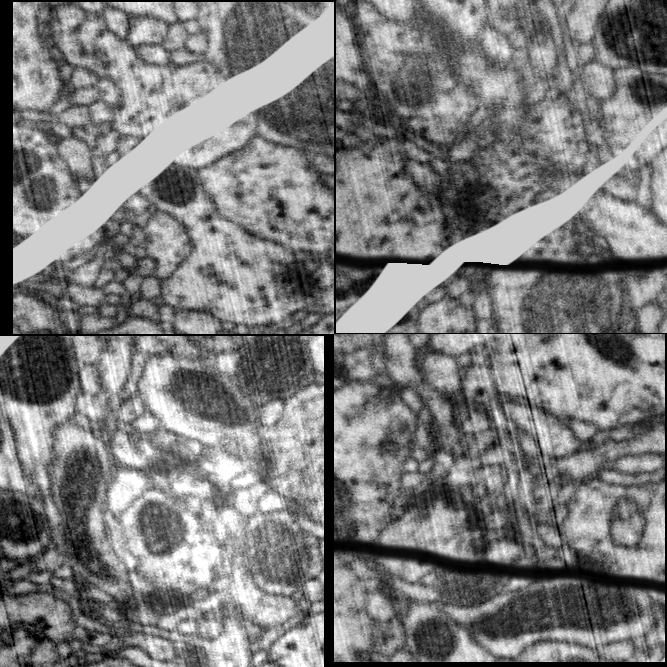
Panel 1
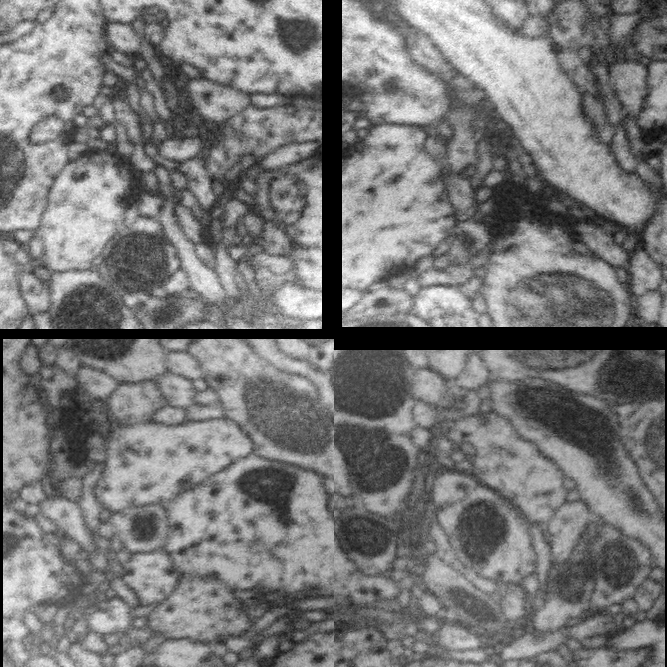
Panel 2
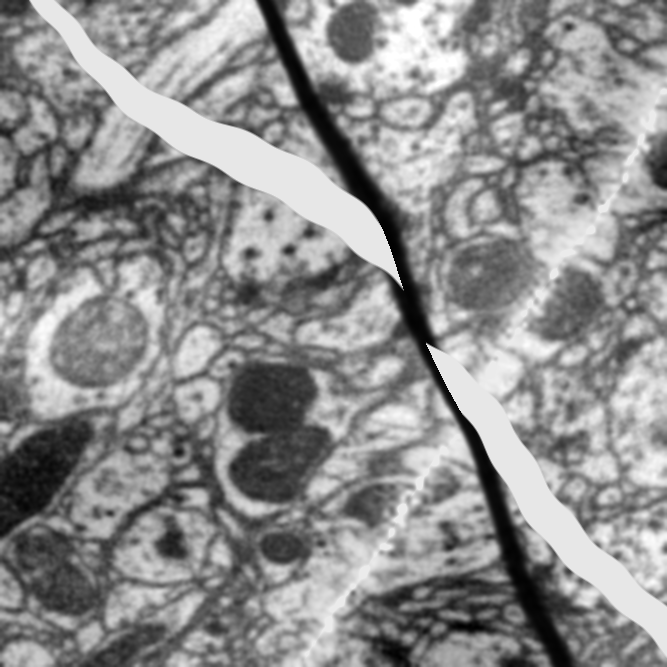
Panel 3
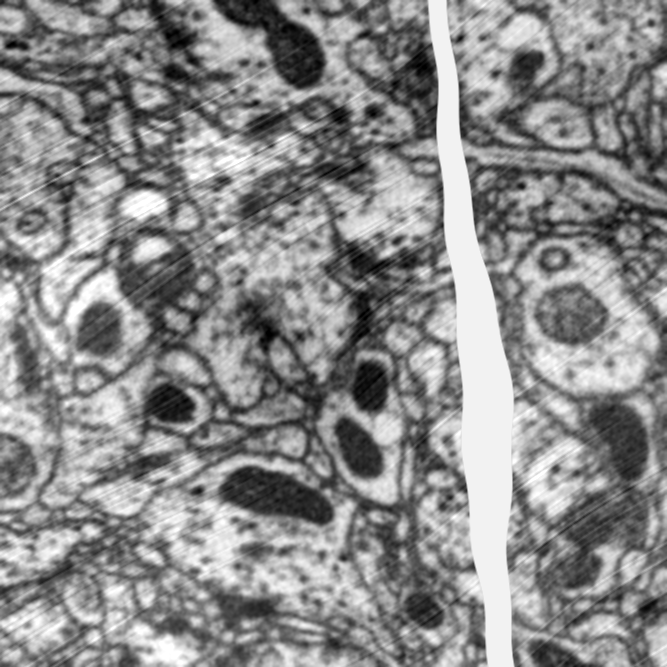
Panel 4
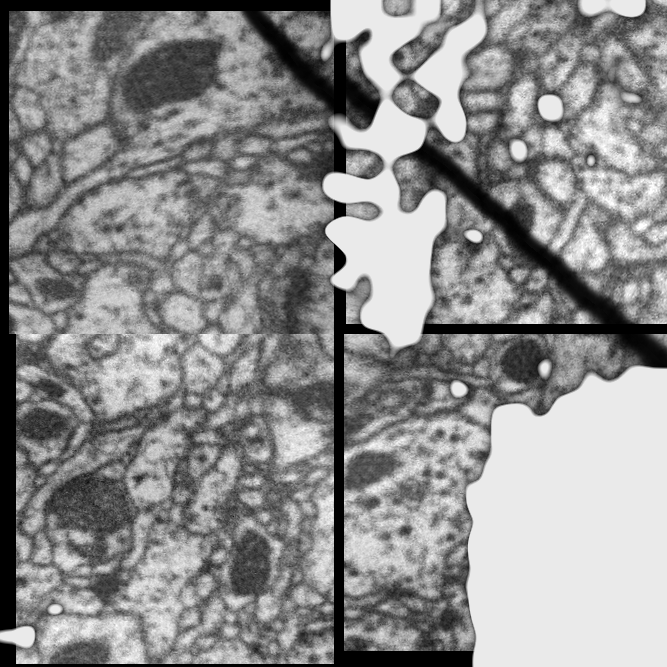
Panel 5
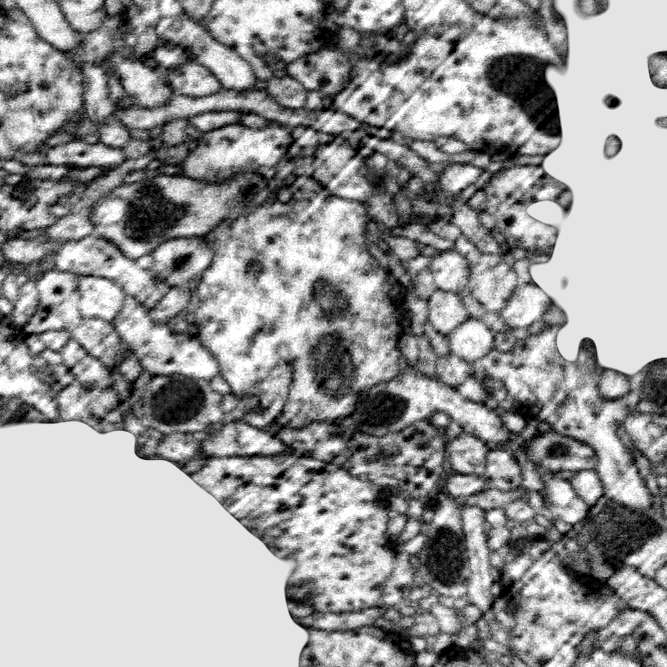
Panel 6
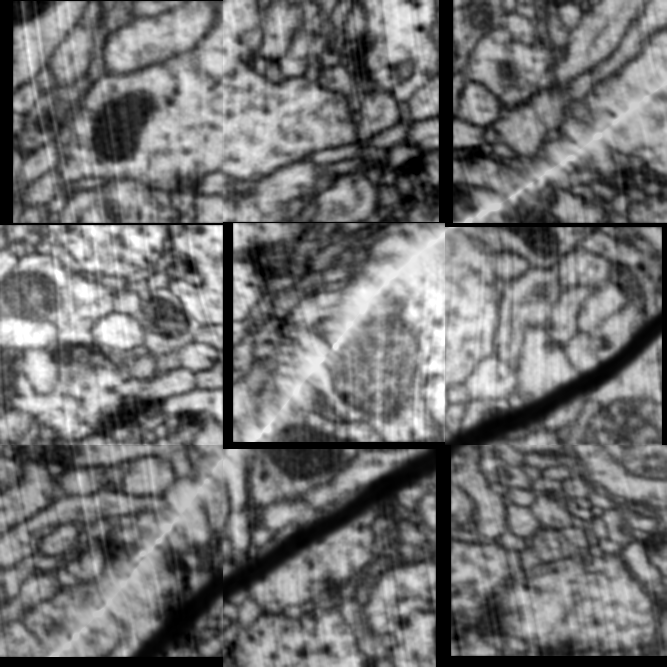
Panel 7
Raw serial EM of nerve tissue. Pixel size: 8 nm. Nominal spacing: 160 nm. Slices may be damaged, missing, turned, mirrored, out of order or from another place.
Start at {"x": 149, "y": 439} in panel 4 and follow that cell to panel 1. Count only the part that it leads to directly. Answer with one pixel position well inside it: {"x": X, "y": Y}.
{"x": 147, "y": 32}

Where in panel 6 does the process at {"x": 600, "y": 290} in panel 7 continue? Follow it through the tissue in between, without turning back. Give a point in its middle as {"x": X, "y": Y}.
{"x": 100, "y": 297}

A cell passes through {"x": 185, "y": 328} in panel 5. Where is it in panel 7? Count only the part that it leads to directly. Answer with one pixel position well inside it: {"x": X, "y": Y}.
{"x": 116, "y": 331}

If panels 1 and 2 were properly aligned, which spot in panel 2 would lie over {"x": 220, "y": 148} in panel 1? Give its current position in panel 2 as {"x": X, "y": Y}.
{"x": 200, "y": 477}

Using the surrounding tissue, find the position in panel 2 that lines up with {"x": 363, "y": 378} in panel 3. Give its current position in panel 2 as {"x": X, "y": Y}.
{"x": 305, "y": 353}

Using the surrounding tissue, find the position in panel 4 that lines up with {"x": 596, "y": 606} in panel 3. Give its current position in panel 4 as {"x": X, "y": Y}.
{"x": 22, "y": 581}

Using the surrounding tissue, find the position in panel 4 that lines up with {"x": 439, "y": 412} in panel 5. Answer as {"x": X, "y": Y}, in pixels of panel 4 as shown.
{"x": 262, "y": 453}

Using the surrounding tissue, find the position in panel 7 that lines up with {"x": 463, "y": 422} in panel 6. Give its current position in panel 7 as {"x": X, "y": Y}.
{"x": 217, "y": 432}

